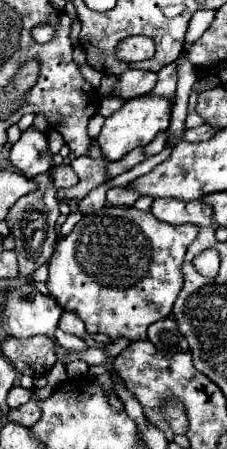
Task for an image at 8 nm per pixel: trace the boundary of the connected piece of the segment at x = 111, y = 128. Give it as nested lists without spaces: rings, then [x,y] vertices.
[[[145,94],[141,98],[127,100],[119,112],[105,118],[105,124],[103,124],[103,130],[101,130],[97,142],[103,150],[103,154],[107,156],[107,160],[119,160],[133,148],[147,146],[157,134],[165,132],[169,128],[169,120],[171,120],[171,104],[173,102],[163,96]]]

